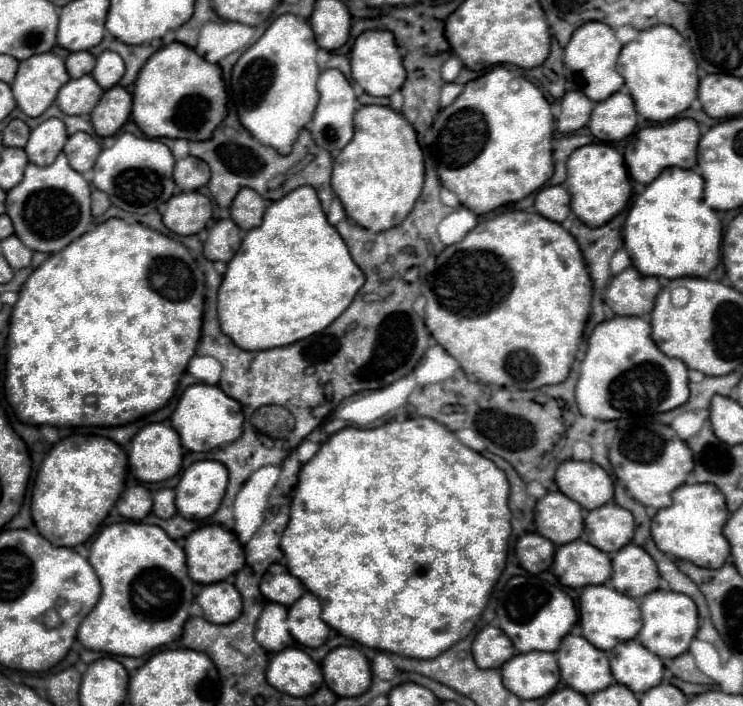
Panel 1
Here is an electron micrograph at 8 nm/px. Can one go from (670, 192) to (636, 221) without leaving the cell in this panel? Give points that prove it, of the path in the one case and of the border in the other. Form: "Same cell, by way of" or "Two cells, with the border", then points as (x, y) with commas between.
Same cell, by way of (642, 217), (635, 219)

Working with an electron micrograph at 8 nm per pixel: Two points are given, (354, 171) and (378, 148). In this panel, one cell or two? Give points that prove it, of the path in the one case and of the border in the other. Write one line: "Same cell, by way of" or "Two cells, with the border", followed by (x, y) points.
Same cell, by way of (369, 155)

